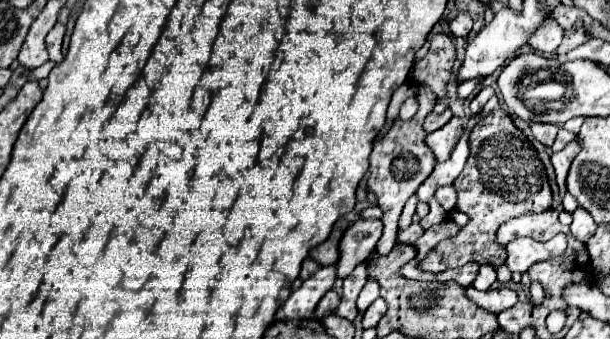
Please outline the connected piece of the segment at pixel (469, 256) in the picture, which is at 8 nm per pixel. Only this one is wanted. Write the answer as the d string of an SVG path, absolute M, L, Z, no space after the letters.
M493 110L473 128L473 140L469 140L469 148L471 156L463 172L453 182L459 194L455 208L465 212L469 222L453 238L439 242L419 262L419 268L425 272L437 274L449 268L459 268L467 262L491 264L493 268L501 266L507 258L507 250L495 244L497 228L509 218L527 212L545 212L551 208L553 198L543 162L539 160L535 146L513 124L505 110Z

